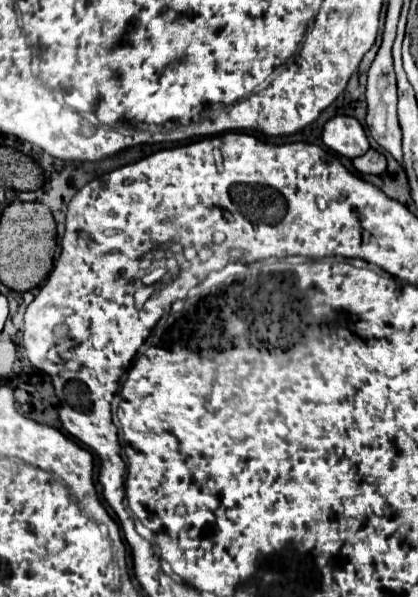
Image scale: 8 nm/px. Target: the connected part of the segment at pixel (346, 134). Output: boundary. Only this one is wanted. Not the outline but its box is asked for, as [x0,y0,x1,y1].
[322,115,370,159]

